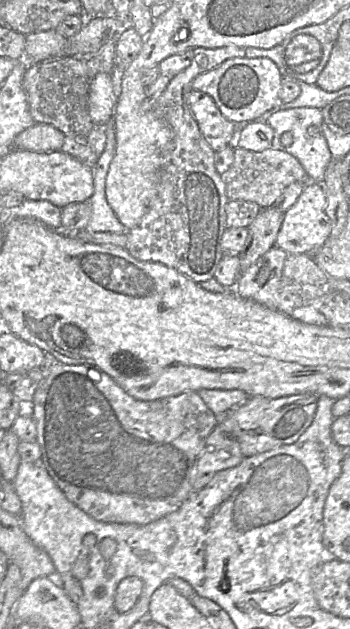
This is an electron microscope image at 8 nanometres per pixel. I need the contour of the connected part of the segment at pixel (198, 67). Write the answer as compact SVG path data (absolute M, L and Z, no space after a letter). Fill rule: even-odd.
M235 45L224 46L220 48L196 47L193 49L194 57L192 59L191 64L186 69L179 72L178 74L176 74L174 77L170 79L170 82L168 86L166 87L165 91L162 93L160 98L154 104L152 108L152 112L157 118L164 120L169 125L169 127L171 128L173 132L173 144L172 144L171 152L169 153L167 157L167 161L165 162L165 166L163 167L161 171L161 175L159 178L158 191L157 191L156 196L151 201L148 207L148 210L143 216L140 223L135 228L126 232L127 243L126 243L125 249L130 253L131 256L133 256L134 258L140 261L157 262L157 263L164 264L167 267L177 270L178 272L187 276L188 278L190 278L191 280L193 280L194 282L198 284L213 278L218 264L223 259L221 241L222 241L223 233L227 229L226 228L226 205L228 204L229 199L226 195L226 185L224 183L224 175L223 176L220 175L215 168L215 151L209 146L209 144L205 140L199 128L199 125L190 110L187 97L188 97L189 92L193 89L192 82L198 75L205 73L221 65L224 61L228 59L241 57L241 54L245 53L245 49L246 48L241 48Z

